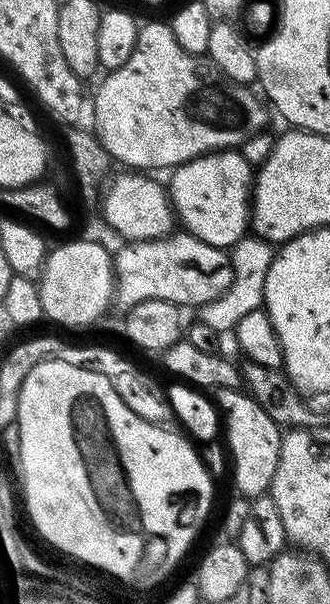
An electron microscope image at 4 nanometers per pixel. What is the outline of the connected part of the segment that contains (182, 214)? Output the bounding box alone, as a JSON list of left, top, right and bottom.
[168,150,252,249]

